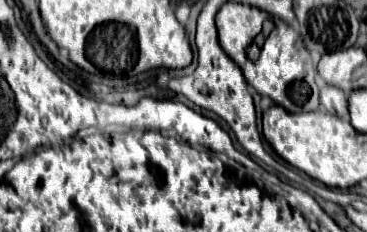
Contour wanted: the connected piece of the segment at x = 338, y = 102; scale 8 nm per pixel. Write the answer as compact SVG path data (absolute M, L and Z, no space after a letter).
M323 87L321 89L321 105L331 115L337 115L341 119L347 119L347 95L337 87Z

